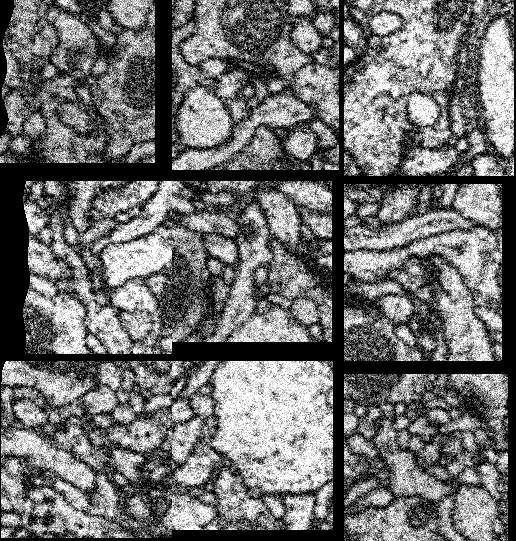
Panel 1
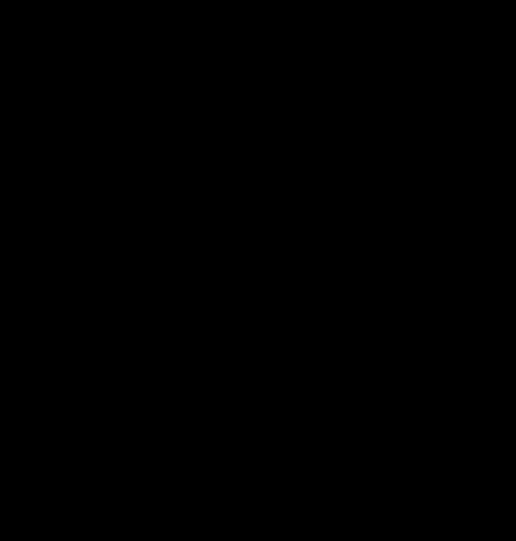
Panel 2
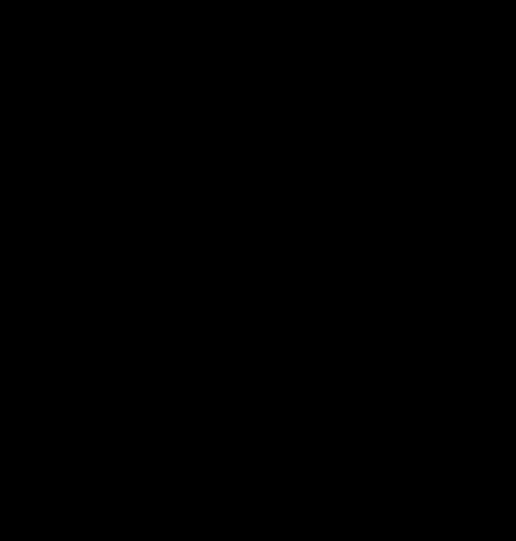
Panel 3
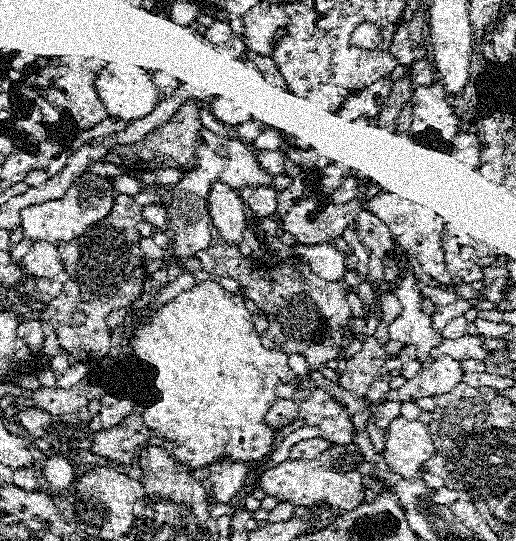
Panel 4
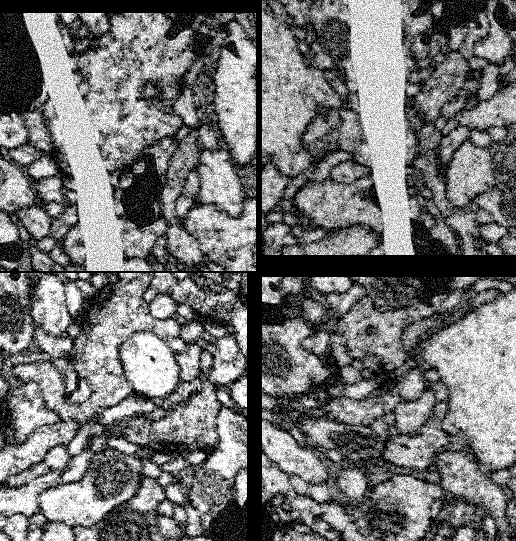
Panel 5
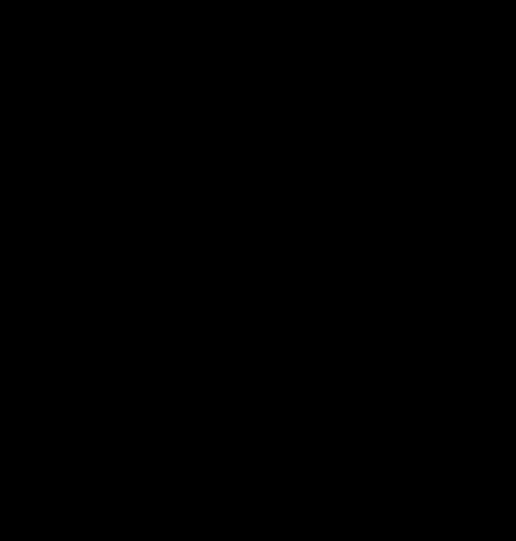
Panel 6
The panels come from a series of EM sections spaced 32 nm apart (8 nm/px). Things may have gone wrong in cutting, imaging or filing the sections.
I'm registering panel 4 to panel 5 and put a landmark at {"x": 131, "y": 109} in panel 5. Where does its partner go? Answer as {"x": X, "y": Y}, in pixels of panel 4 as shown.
{"x": 342, "y": 56}

